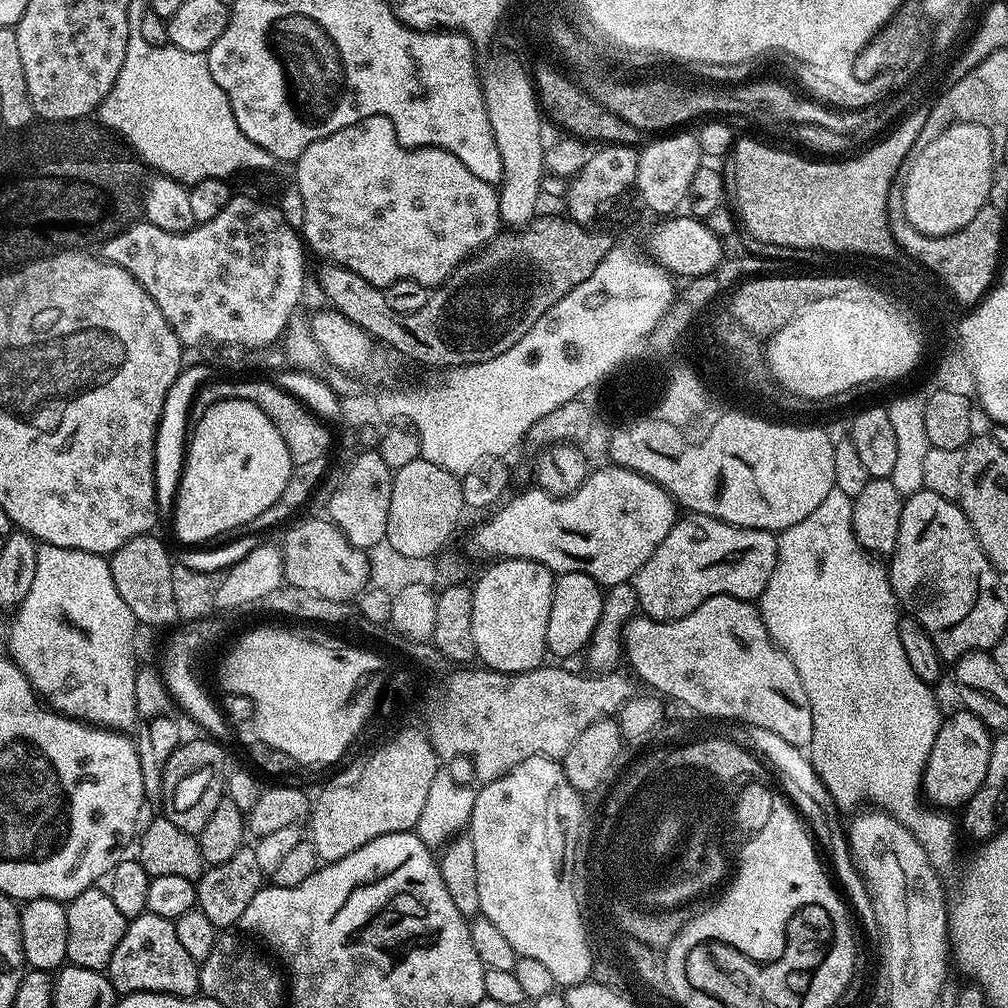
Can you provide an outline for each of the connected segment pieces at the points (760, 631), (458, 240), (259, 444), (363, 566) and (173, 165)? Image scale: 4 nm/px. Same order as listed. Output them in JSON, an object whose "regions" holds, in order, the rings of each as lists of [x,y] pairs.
{"regions":[[[[715,596],[702,602],[698,610],[677,620],[652,620],[649,616],[637,614],[624,628],[623,655],[626,664],[628,662],[640,675],[642,683],[652,687],[649,689],[653,693],[693,708],[691,711],[697,716],[753,724],[778,734],[801,750],[812,743],[814,722],[806,690],[802,690],[802,678],[798,678],[791,656],[772,641],[772,635],[760,617],[759,607],[751,600]]],[[[385,116],[362,118],[326,138],[315,140],[310,146],[306,146],[303,154],[294,161],[294,168],[296,168],[294,187],[302,194],[302,206],[304,207],[302,236],[307,247],[311,251],[313,248],[318,255],[324,256],[320,258],[325,261],[340,264],[346,270],[354,270],[354,274],[362,274],[362,278],[366,278],[366,282],[370,282],[382,290],[399,280],[413,280],[429,286],[443,284],[458,265],[479,252],[485,244],[490,243],[502,228],[500,197],[493,185],[482,182],[482,178],[470,174],[470,170],[466,170],[466,166],[462,166],[462,162],[458,162],[458,158],[454,158],[454,154],[450,154],[446,150],[431,146],[427,148],[404,148],[398,142],[398,134],[394,130],[390,118]]],[[[219,400],[216,404],[208,405],[191,429],[183,472],[176,490],[174,523],[176,522],[176,536],[182,542],[180,544],[203,545],[203,540],[212,540],[235,528],[243,529],[254,522],[258,514],[273,511],[292,480],[292,471],[294,465],[290,450],[282,434],[278,434],[278,426],[274,426],[274,422],[270,422],[270,418],[266,418],[266,414],[258,410],[254,402]]],[[[309,517],[306,521],[292,527],[284,536],[282,543],[284,553],[284,579],[290,586],[310,590],[324,598],[336,601],[353,601],[359,597],[370,582],[369,555],[352,543],[342,534],[339,527],[325,517]]],[[[132,30],[128,34],[126,58],[122,58],[122,70],[118,70],[118,78],[110,94],[106,94],[99,106],[98,120],[103,127],[114,130],[115,135],[141,161],[144,159],[146,163],[153,164],[157,173],[179,180],[185,186],[197,184],[206,178],[222,180],[223,172],[231,172],[242,163],[242,157],[232,152],[232,148],[243,153],[249,149],[234,132],[236,124],[233,124],[221,89],[222,86],[214,82],[214,74],[210,74],[205,53],[187,52],[171,46],[150,46],[139,31]]]]}

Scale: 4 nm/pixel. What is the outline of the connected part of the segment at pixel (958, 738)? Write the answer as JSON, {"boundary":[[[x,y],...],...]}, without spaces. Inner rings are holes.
{"boundary":[[[959,711],[941,719],[938,738],[934,738],[924,771],[923,799],[942,810],[963,809],[978,786],[982,786],[982,778],[986,778],[986,770],[990,766],[993,733],[973,712]]]}

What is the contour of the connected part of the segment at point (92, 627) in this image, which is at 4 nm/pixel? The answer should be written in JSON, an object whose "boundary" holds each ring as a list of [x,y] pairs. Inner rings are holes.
{"boundary":[[[41,543],[37,550],[37,570],[30,592],[15,609],[16,617],[8,628],[7,651],[24,671],[37,696],[53,712],[74,716],[102,728],[132,730],[136,728],[135,676],[136,615],[122,602],[118,586],[110,574],[108,560],[82,550]]]}

